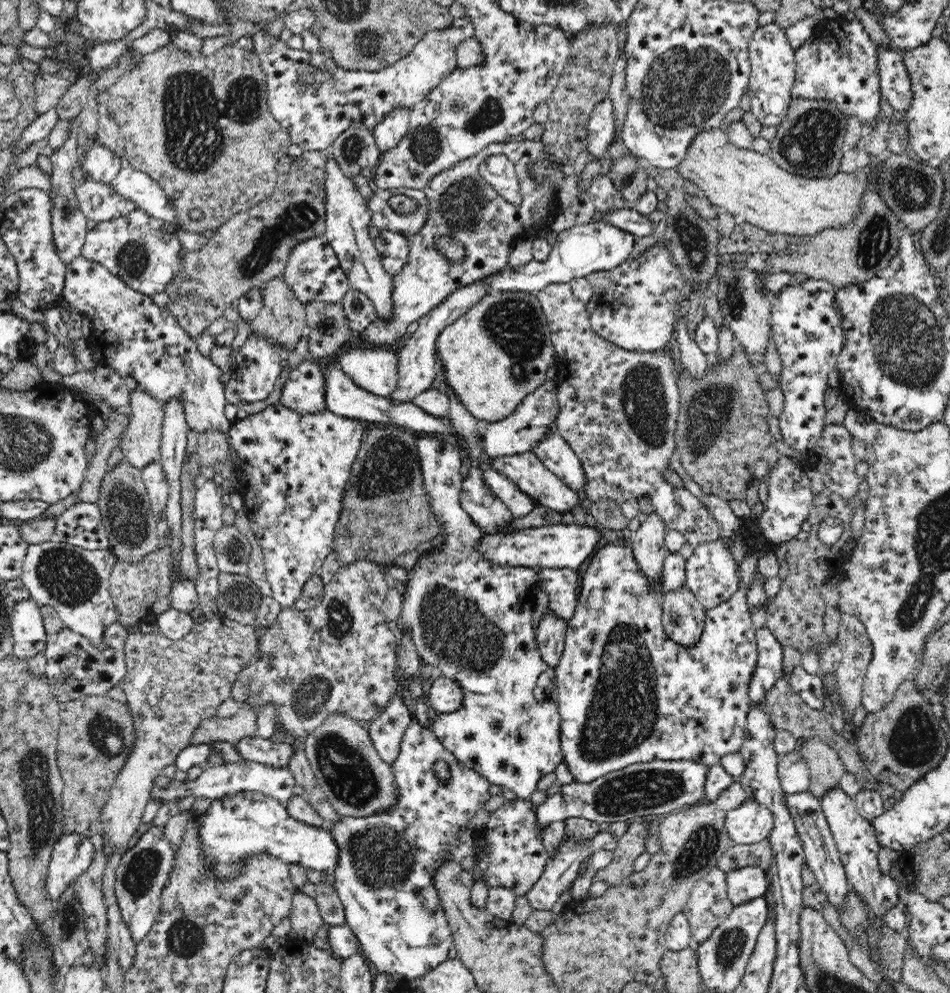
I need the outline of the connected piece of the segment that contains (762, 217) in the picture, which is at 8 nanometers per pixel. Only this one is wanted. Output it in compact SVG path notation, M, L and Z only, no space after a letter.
M720 128L702 130L696 134L686 150L684 160L675 168L682 179L700 188L714 207L732 216L741 214L744 220L768 232L780 232L780 234L800 236L805 239L824 229L852 222L852 218L860 212L861 196L868 182L868 174L872 174L872 169L866 165L858 174L844 174L840 171L833 177L826 178L796 176L780 168L770 154L760 154L754 149L741 149L734 146L728 140L727 132Z

